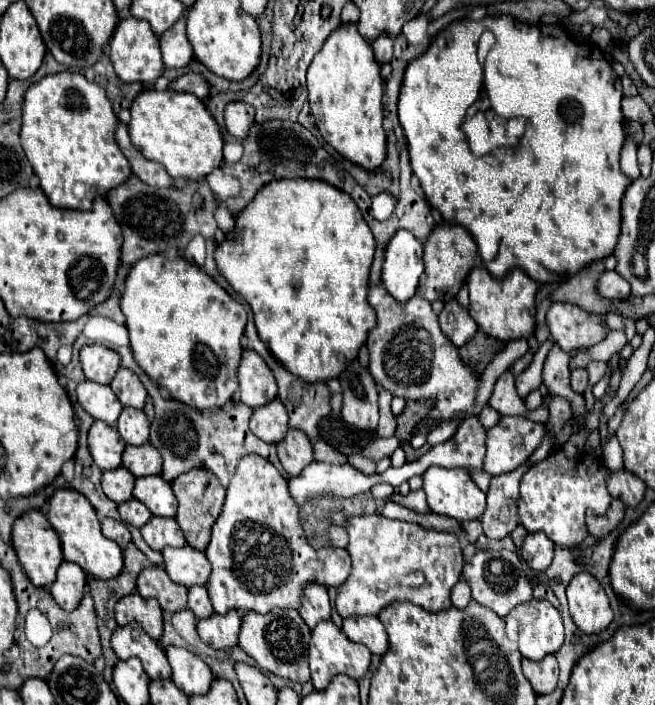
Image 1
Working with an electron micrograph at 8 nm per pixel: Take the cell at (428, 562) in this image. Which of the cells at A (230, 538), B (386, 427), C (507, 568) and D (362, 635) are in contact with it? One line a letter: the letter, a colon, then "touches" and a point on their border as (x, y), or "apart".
A: touches (350, 566)
B: apart
C: touches (461, 570)
D: touches (360, 615)

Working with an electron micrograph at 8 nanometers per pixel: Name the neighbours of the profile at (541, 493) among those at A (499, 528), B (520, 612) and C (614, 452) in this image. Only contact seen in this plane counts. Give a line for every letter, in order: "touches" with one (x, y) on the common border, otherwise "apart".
A: touches (517, 495)
B: apart
C: touches (605, 464)

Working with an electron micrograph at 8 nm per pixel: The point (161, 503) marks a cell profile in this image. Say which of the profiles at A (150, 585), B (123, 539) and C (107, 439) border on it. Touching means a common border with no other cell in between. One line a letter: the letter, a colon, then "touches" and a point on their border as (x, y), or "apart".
A: apart
B: apart
C: apart

